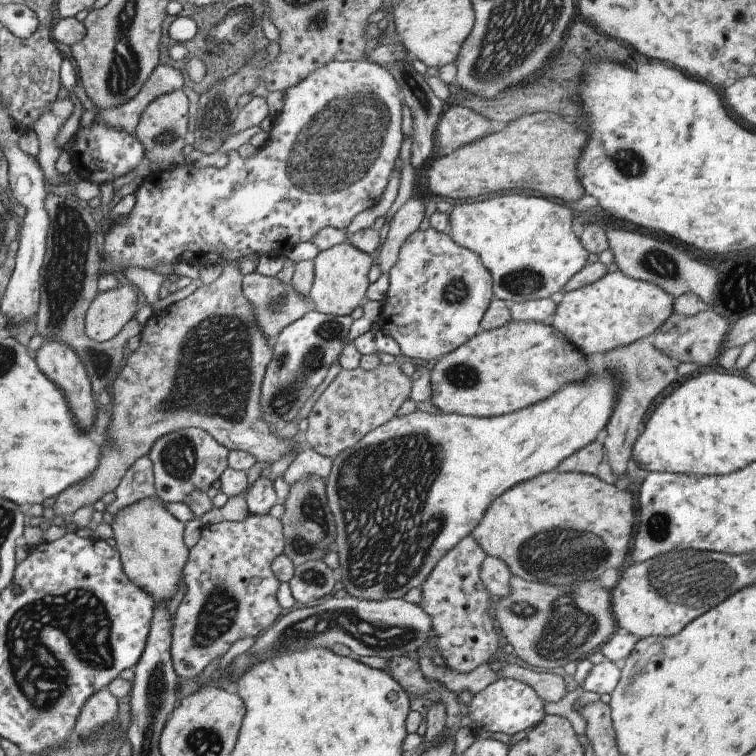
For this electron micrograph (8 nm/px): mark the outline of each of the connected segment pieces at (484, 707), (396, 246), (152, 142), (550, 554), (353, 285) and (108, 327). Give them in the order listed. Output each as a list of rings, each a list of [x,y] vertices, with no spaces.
[[[501,678],[491,682],[463,707],[463,713],[468,722],[475,722],[484,731],[499,732],[507,736],[513,736],[530,725],[536,725],[545,715],[542,700],[537,693],[515,678]]]
[[[410,197],[393,214],[389,222],[389,231],[385,236],[385,242],[379,250],[377,256],[377,268],[382,273],[387,273],[397,261],[398,253],[403,242],[415,231],[419,229],[419,224],[425,216],[423,204],[415,198]]]
[[[180,90],[160,95],[146,105],[146,110],[140,115],[136,123],[134,134],[142,143],[144,157],[157,164],[159,170],[170,169],[175,165],[187,163],[187,158],[181,156],[181,148],[184,147],[183,138],[187,131],[188,100]]]
[[[551,469],[549,472],[545,472],[545,474],[539,474],[539,476],[535,476],[535,478],[530,478],[529,480],[525,480],[525,482],[519,482],[519,484],[515,484],[513,488],[509,488],[507,492],[503,492],[501,496],[497,496],[489,506],[487,506],[487,510],[483,512],[482,518],[479,520],[479,523],[476,524],[475,527],[472,528],[470,531],[469,536],[475,540],[475,543],[483,550],[483,553],[486,554],[486,556],[493,556],[495,558],[501,559],[507,567],[507,570],[515,576],[521,578],[521,580],[526,580],[527,582],[536,582],[536,583],[543,583],[548,584],[549,586],[567,586],[567,584],[573,584],[573,582],[585,582],[585,580],[597,580],[604,579],[605,581],[610,580],[607,578],[607,573],[609,572],[609,569],[611,570],[618,570],[618,567],[621,566],[622,562],[624,562],[623,558],[624,556],[627,556],[627,550],[631,547],[631,530],[632,530],[632,524],[635,522],[635,504],[633,504],[632,495],[628,490],[620,490],[618,489],[615,484],[608,484],[604,481],[598,479],[595,477],[595,475],[588,475],[585,473],[574,473],[574,472],[559,472],[559,469]]]
[[[347,242],[319,251],[313,262],[312,284],[308,293],[312,310],[329,315],[349,315],[365,301],[365,291],[369,280],[367,274],[371,266],[371,256],[356,250]]]
[[[121,277],[113,290],[99,292],[88,305],[84,317],[87,338],[103,343],[118,335],[123,326],[133,319],[138,292],[137,286]]]

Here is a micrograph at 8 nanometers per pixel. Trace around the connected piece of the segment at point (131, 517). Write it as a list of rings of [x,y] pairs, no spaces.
[[[151,494],[119,510],[110,526],[126,578],[152,599],[153,608],[169,603],[179,590],[188,560],[188,549],[183,544],[184,524],[169,514],[163,502]]]

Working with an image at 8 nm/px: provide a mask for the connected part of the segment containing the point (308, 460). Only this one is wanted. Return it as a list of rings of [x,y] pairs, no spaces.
[[[305,446],[305,449],[294,457],[283,473],[283,480],[291,486],[305,474],[312,474],[321,479],[327,478],[331,472],[331,460]]]

